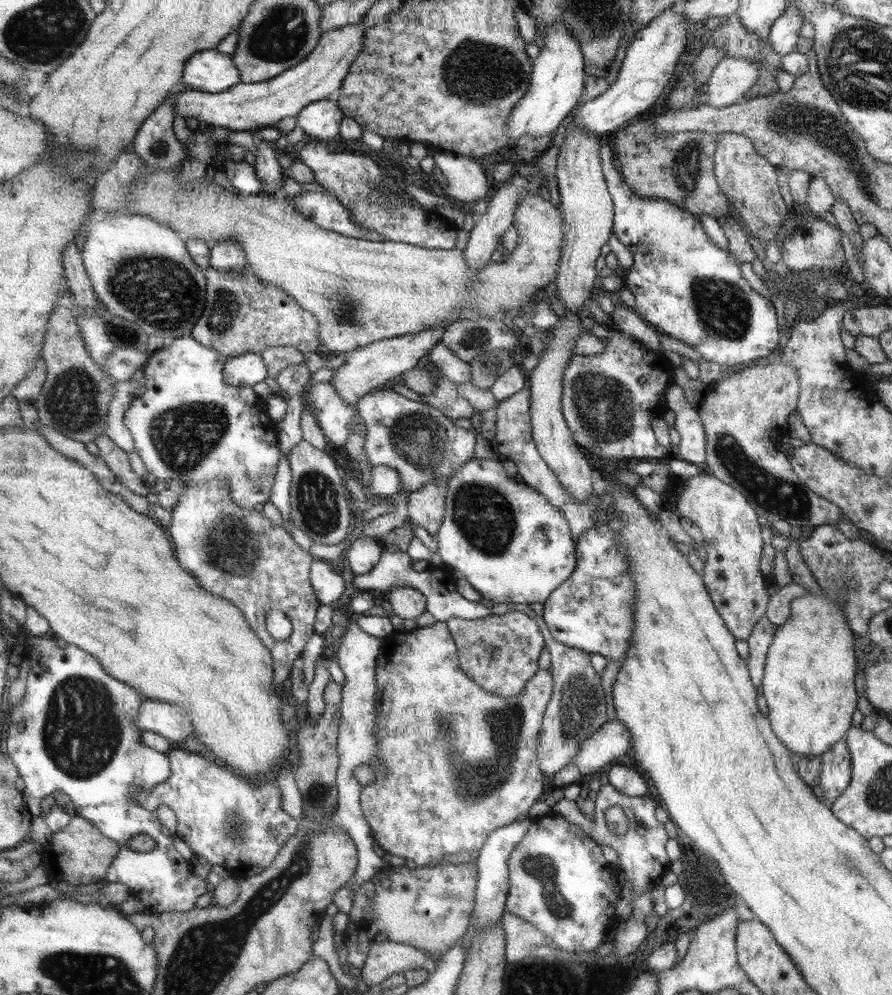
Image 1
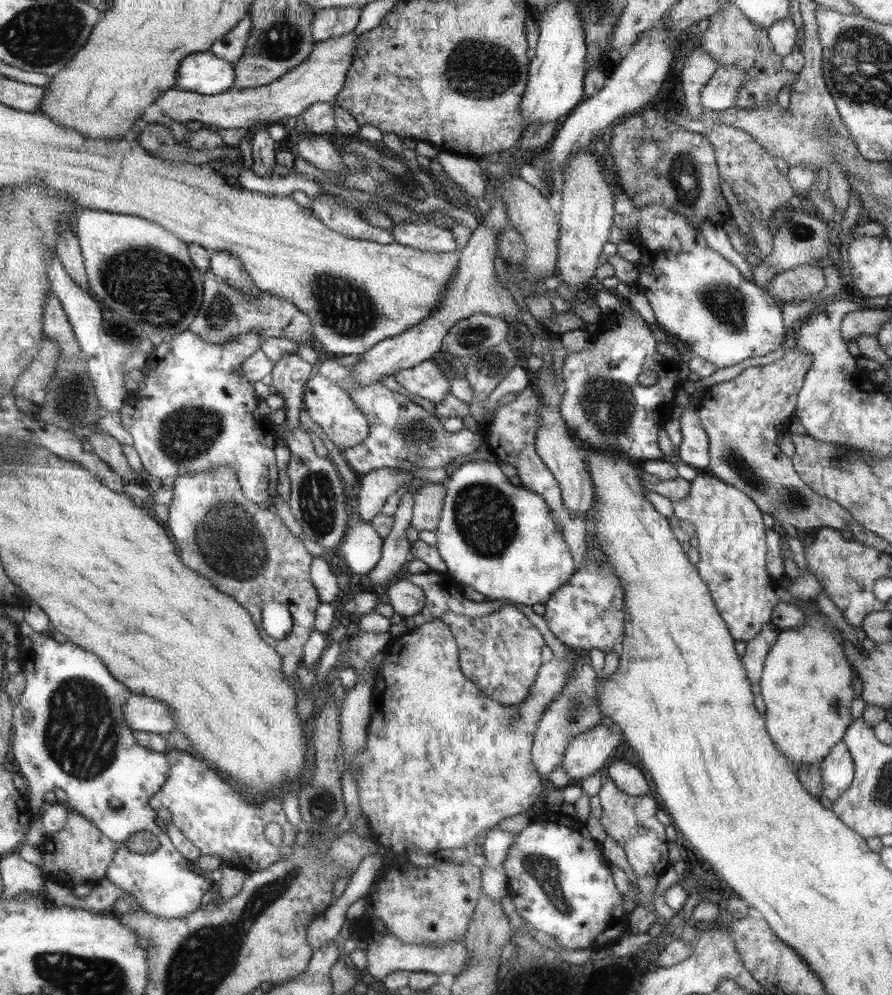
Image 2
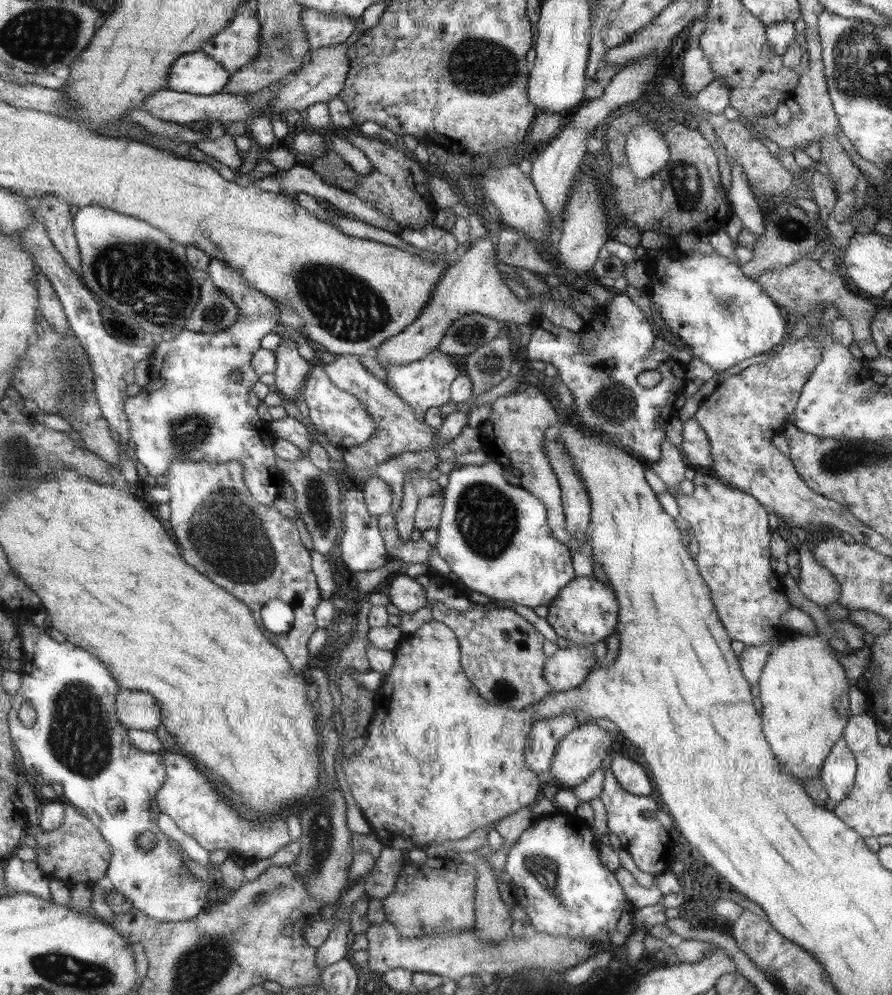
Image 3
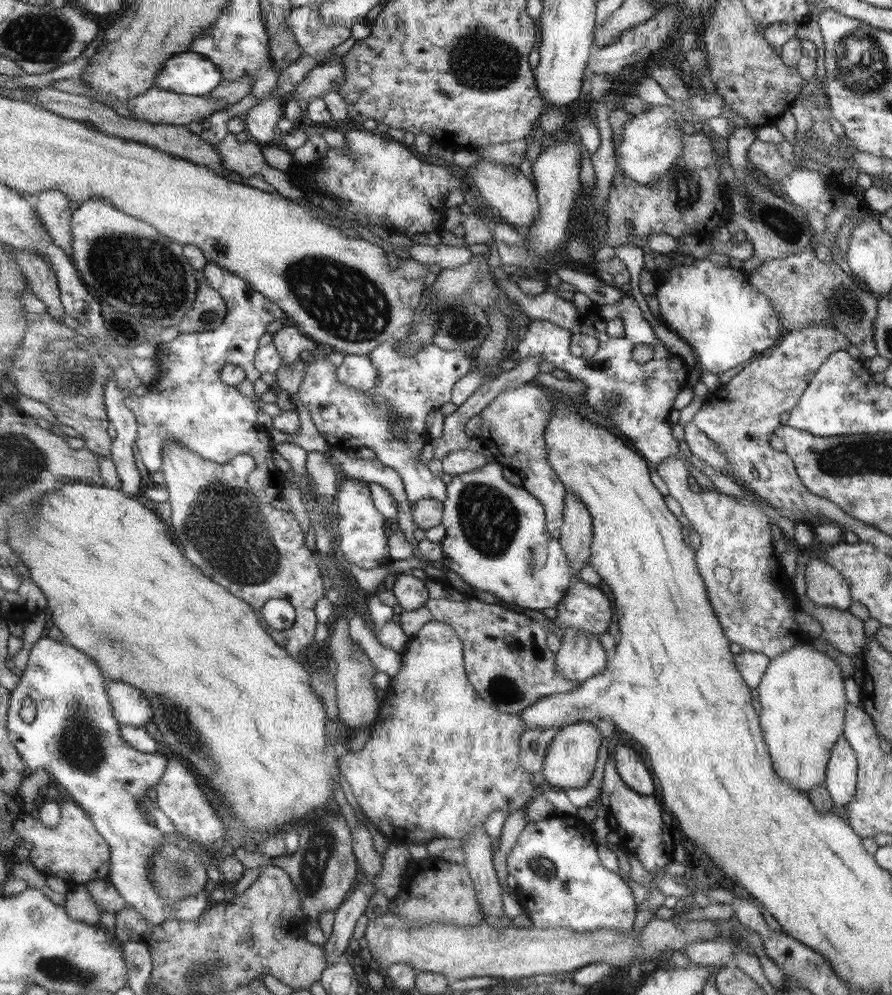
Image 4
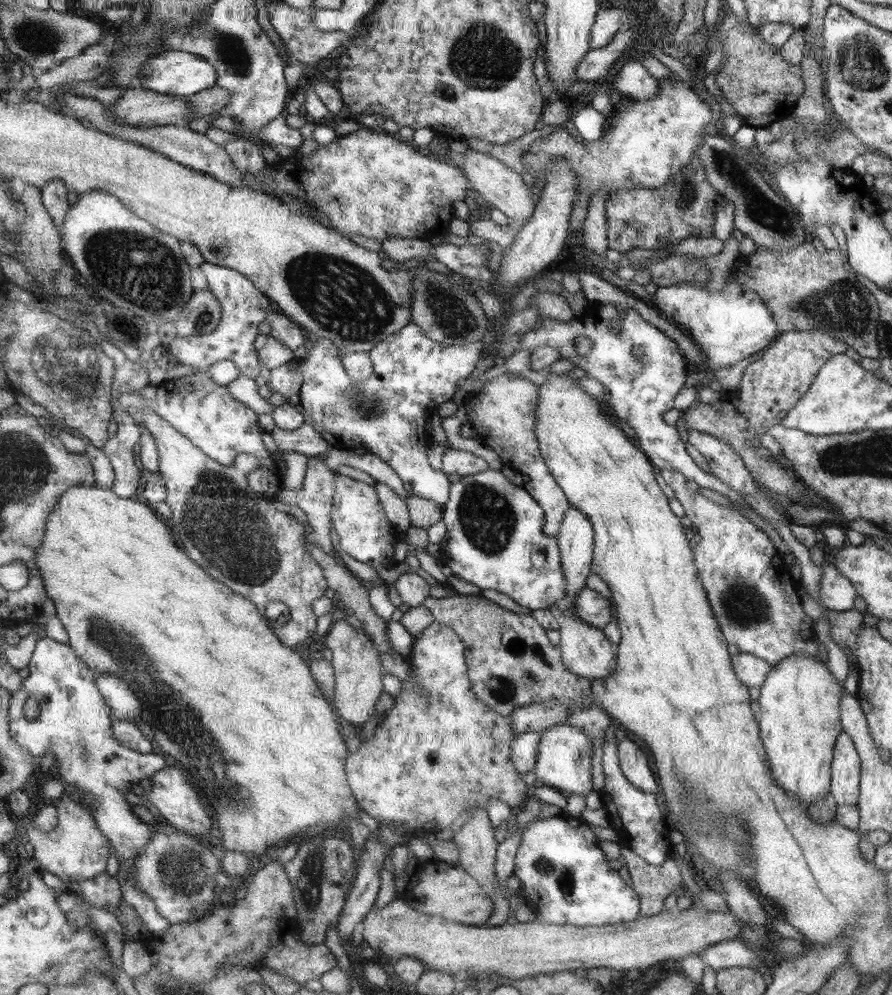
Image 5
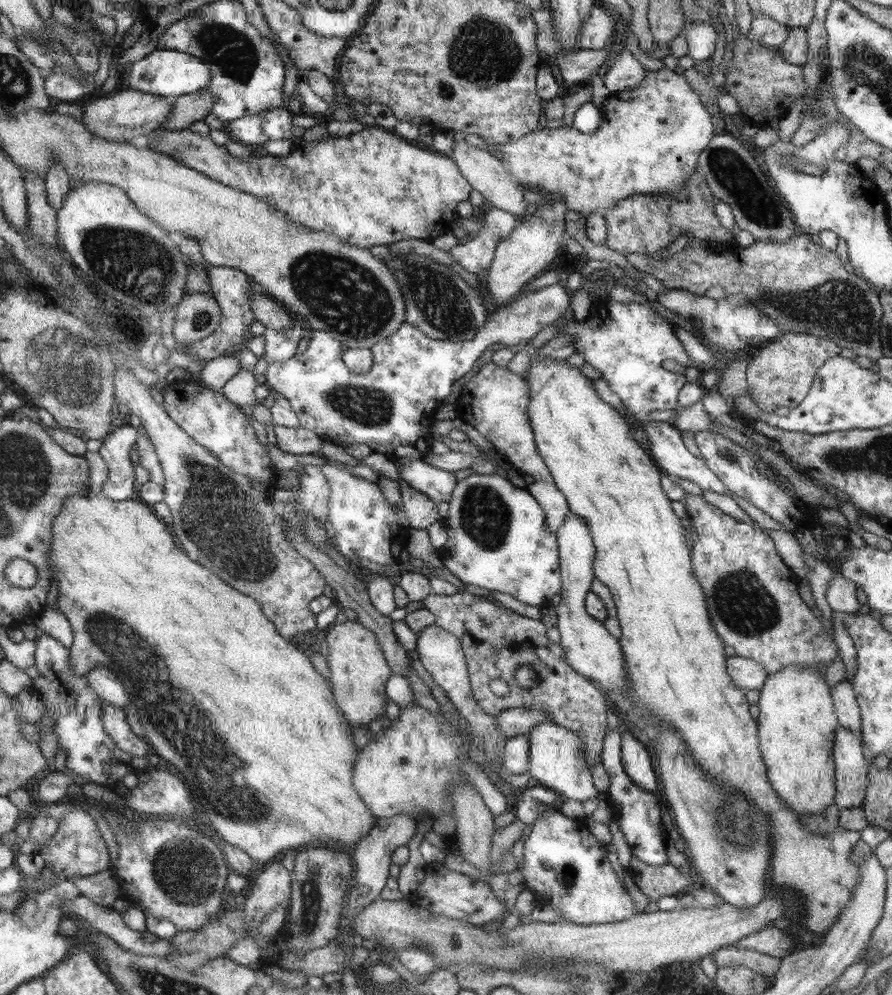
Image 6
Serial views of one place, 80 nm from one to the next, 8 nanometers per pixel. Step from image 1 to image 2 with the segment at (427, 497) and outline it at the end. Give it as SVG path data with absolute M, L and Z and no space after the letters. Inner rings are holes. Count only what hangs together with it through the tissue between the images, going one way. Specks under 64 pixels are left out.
M444 479L444 485L442 483L426 483L418 490L418 494L414 496L414 508L412 513L411 526L414 526L416 530L428 531L430 534L435 534L439 529L440 518L442 518L443 505L446 501L447 490L445 485L446 479Z

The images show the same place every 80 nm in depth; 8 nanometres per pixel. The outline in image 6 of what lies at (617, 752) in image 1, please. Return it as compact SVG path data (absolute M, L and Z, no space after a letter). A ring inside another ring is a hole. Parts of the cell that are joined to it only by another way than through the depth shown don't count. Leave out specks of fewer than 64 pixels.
M546 720L528 732L528 742L531 744L529 771L532 783L546 786L564 794L570 800L577 800L583 804L597 798L599 792L592 784L587 747L574 731Z

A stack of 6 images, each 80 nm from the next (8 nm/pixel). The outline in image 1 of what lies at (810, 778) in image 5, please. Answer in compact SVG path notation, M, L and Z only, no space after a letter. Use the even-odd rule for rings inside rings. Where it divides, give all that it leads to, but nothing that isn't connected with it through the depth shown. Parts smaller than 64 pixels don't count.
M824 591L824 594L814 594L812 592L800 596L792 600L790 606L790 617L784 624L779 624L775 630L771 645L769 646L766 664L764 669L764 676L761 682L763 688L763 697L766 699L769 712L766 714L770 721L770 726L776 734L776 737L789 748L795 757L802 757L804 755L815 757L826 752L832 748L836 742L840 742L845 739L845 734L852 724L852 717L857 710L856 704L858 700L858 692L856 691L856 685L854 685L854 676L856 671L856 656L854 655L854 637L855 632L850 628L850 623L847 621L846 615L842 612L840 604L838 604L838 598L832 594L832 592Z

